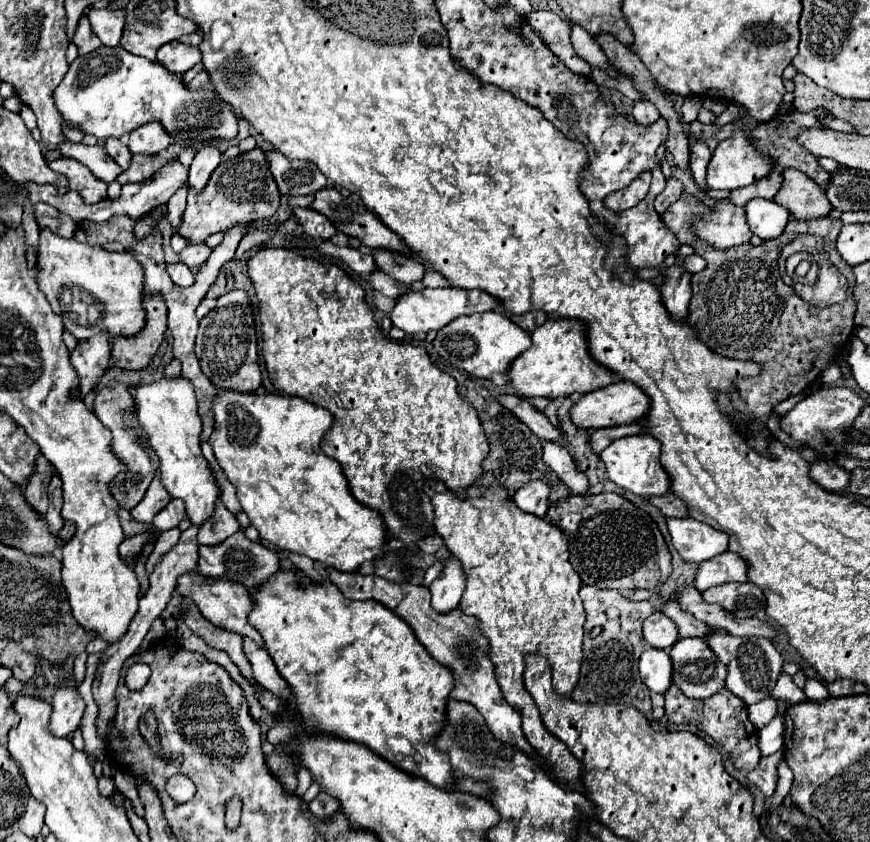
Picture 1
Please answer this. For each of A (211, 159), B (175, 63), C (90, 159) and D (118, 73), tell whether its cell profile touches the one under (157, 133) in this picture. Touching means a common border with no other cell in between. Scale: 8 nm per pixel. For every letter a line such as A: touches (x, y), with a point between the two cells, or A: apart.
A: apart
B: apart
C: apart
D: touches (150, 122)

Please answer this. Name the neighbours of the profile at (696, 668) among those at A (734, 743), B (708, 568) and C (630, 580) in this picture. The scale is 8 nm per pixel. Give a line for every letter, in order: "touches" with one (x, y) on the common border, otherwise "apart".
A: touches (695, 698)
B: apart
C: apart

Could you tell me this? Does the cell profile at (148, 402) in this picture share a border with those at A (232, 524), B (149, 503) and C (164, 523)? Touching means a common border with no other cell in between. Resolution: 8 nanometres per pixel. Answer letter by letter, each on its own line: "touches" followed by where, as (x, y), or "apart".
A: touches (212, 514)
B: touches (164, 485)
C: touches (184, 503)

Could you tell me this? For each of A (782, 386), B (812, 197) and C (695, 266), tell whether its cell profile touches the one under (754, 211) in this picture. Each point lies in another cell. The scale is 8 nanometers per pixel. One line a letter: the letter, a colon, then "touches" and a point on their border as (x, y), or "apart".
A: touches (781, 234)
B: touches (782, 206)
C: apart

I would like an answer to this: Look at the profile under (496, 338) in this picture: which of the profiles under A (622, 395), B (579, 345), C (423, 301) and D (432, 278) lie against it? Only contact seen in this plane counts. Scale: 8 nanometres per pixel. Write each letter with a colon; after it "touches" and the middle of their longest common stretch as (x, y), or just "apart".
A: apart
B: touches (521, 354)
C: touches (466, 315)
D: apart

